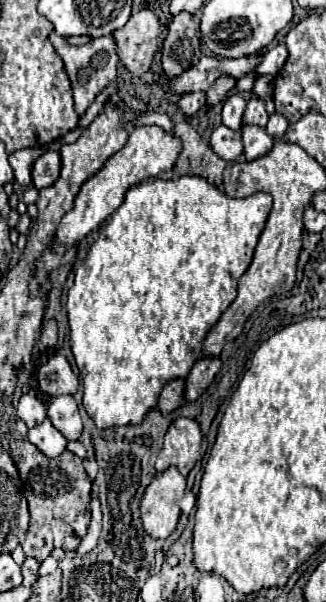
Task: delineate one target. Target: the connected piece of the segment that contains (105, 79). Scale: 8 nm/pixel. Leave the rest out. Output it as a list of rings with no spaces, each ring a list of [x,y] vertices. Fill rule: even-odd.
[[[57,33],[49,35],[51,45],[55,47],[55,51],[59,53],[59,57],[65,63],[65,71],[71,79],[73,85],[73,97],[75,97],[75,111],[77,115],[83,115],[85,109],[93,103],[93,99],[115,79],[115,71],[117,71],[117,45],[115,45],[115,37],[107,35],[107,37],[99,37],[99,39],[91,39],[87,45],[83,47],[73,47],[69,45],[63,37],[59,37]],[[97,53],[101,53],[101,63],[93,63],[93,59],[97,57]]]

